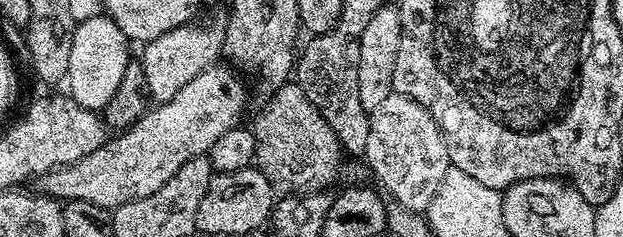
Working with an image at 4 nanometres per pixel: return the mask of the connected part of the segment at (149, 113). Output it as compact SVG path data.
M229 65L210 66L204 72L200 72L196 80L188 80L188 84L184 84L184 88L180 88L180 92L172 96L172 100L159 102L153 108L147 109L146 113L136 120L136 124L115 133L103 142L100 148L96 148L96 152L88 152L88 156L42 175L37 179L37 189L46 197L59 199L63 203L84 200L88 204L102 206L108 211L113 211L114 207L123 206L132 200L144 200L144 196L152 196L152 192L168 184L168 180L172 180L172 176L176 176L176 172L180 172L180 168L184 168L188 160L209 155L212 144L216 144L216 140L220 140L224 132L239 125L241 118L238 117L246 106L248 86L237 76L239 77Z

